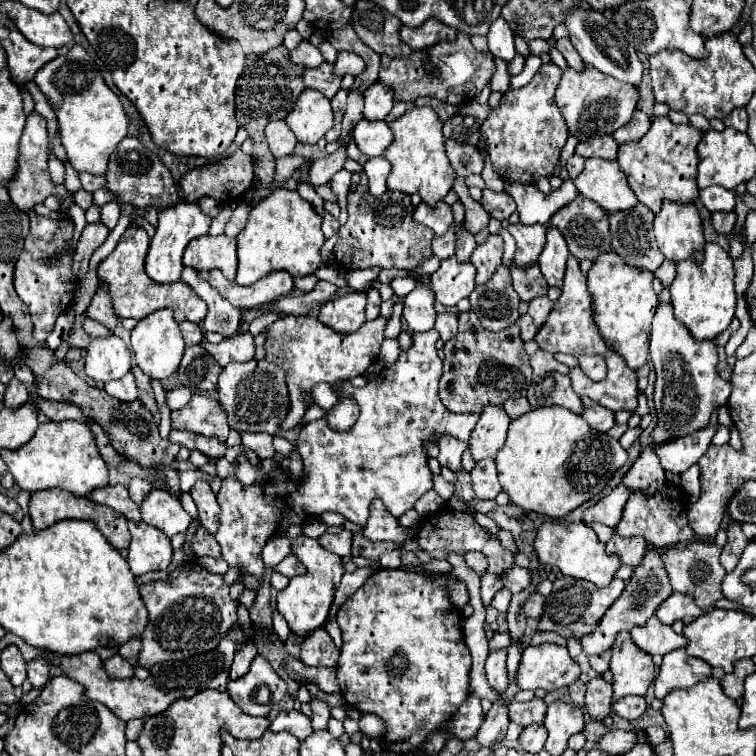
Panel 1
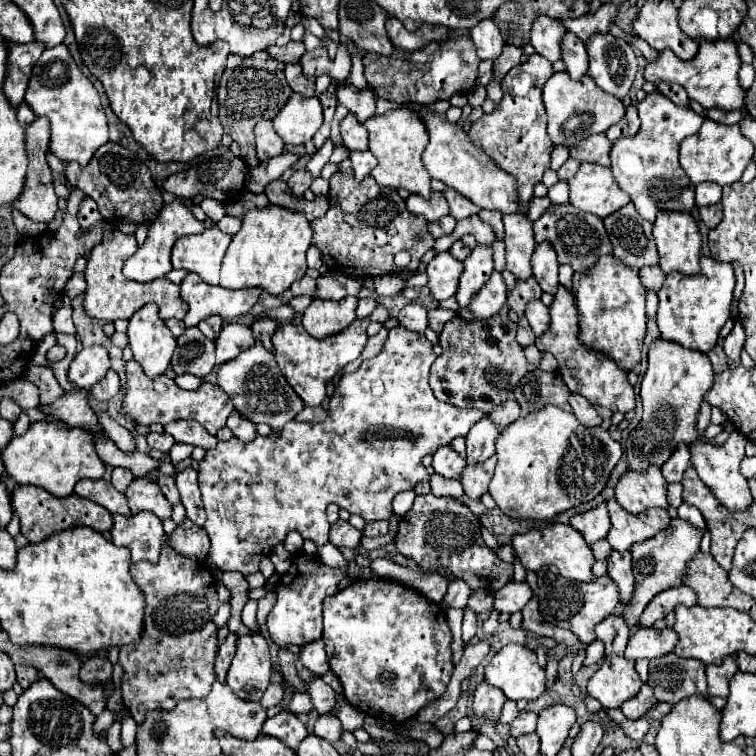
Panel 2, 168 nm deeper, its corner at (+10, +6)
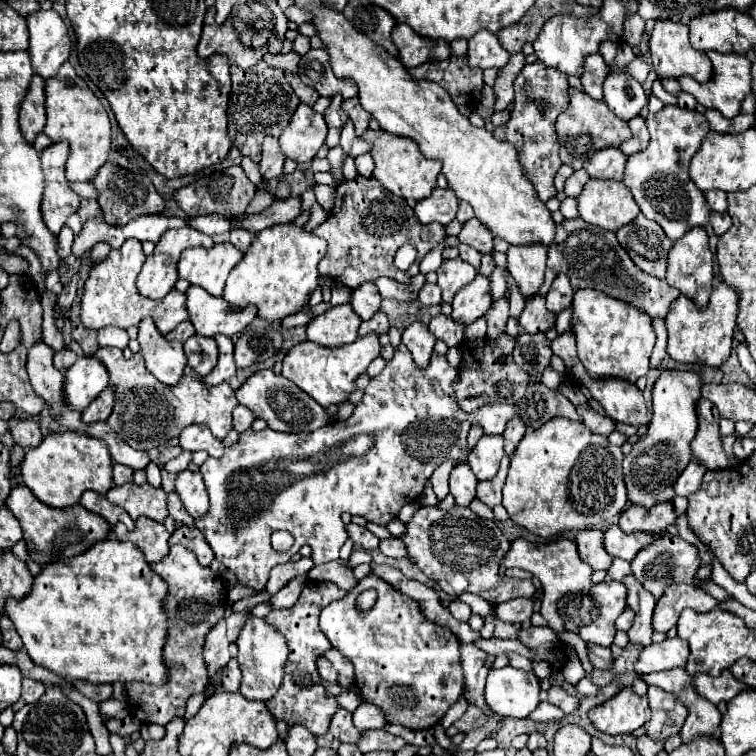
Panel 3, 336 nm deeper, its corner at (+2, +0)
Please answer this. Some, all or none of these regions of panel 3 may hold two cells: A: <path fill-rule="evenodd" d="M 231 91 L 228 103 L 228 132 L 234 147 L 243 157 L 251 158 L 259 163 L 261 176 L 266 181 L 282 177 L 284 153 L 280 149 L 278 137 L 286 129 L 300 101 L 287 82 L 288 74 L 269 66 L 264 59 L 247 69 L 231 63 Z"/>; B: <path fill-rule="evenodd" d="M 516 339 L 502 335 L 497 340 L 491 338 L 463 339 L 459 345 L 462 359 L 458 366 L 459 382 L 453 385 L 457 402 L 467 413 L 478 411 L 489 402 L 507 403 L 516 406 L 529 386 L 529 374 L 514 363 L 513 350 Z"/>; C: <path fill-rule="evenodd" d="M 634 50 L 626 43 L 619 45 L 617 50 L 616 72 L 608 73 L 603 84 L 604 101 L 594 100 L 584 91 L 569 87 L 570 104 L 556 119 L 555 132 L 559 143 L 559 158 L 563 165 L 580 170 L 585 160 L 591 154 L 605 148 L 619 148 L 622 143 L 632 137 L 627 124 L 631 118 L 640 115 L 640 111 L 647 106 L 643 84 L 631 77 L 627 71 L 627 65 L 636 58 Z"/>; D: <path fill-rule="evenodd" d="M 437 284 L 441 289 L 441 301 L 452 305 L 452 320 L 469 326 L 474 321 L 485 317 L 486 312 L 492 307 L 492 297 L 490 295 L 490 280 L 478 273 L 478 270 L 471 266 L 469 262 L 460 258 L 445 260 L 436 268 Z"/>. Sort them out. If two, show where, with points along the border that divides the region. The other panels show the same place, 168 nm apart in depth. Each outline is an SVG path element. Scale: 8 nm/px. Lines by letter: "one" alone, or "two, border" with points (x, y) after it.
A: two, border (277, 138), (275, 136), (268, 136), (262, 142), (259, 162)
B: one
C: two, border (604, 101), (607, 107), (626, 123)
D: two, border (477, 272), (453, 296), (451, 303)

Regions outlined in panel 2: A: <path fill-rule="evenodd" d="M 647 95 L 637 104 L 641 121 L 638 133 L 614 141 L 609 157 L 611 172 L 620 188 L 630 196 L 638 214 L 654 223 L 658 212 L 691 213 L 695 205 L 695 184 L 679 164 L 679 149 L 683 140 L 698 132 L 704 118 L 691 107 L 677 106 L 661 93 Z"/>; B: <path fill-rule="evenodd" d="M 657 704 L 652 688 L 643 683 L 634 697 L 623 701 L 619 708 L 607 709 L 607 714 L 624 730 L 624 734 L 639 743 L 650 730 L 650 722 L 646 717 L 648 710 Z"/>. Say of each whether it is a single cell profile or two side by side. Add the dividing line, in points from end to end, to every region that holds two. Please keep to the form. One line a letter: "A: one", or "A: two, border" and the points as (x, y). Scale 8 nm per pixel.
A: one
B: two, border (620, 709), (628, 718), (635, 719), (645, 716)

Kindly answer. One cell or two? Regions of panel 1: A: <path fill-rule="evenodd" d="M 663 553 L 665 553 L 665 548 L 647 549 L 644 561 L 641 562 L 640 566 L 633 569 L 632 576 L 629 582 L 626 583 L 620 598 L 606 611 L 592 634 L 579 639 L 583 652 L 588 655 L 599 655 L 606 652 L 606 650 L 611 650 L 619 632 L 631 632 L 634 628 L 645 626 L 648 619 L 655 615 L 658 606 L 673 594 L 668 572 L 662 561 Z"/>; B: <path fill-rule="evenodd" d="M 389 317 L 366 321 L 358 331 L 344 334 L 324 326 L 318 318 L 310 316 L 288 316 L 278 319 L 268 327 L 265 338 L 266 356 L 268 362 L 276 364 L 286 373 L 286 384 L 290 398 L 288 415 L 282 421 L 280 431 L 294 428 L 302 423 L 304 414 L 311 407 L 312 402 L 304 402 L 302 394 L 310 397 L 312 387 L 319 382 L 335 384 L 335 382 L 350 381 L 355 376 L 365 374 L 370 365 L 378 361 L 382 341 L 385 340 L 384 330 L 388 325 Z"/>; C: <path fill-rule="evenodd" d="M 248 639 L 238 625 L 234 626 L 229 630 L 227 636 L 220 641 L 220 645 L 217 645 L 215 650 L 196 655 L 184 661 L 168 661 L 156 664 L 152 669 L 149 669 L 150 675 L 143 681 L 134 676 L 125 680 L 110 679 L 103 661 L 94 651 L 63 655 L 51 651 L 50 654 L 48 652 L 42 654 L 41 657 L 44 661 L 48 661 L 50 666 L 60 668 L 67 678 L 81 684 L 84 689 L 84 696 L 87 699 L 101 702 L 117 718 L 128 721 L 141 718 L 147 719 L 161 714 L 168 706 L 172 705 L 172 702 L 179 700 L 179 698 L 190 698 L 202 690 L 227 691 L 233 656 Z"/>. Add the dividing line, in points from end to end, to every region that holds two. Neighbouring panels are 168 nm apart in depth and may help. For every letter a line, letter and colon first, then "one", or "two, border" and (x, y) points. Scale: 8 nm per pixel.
A: one
B: one
C: one

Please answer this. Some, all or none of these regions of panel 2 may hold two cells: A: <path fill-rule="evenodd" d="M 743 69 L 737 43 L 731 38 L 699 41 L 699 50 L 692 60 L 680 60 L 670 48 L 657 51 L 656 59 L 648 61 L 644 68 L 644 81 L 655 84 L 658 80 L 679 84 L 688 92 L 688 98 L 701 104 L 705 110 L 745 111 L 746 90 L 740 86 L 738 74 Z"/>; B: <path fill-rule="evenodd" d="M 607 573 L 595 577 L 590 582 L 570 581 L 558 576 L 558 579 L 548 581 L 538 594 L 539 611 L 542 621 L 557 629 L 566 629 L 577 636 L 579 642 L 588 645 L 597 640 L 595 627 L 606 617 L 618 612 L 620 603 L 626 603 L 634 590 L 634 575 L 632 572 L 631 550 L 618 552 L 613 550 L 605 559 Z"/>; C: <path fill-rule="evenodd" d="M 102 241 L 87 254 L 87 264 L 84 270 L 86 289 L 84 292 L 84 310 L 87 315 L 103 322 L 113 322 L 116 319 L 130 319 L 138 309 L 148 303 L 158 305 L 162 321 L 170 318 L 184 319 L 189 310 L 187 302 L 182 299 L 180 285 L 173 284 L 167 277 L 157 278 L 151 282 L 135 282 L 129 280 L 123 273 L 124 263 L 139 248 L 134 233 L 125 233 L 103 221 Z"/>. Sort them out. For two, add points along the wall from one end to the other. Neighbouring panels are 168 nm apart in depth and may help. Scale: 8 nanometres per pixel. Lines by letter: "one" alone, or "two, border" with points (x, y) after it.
A: one
B: two, border (607, 573), (617, 588), (621, 602)
C: one

